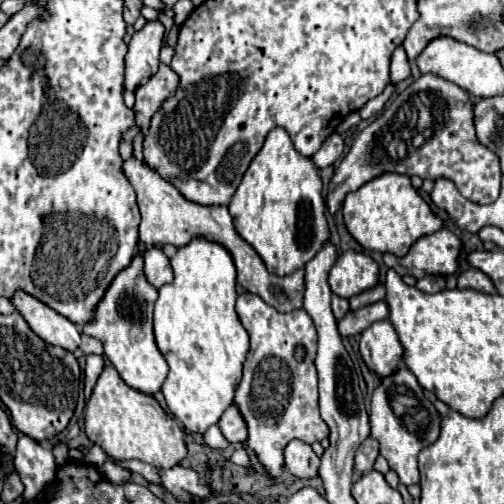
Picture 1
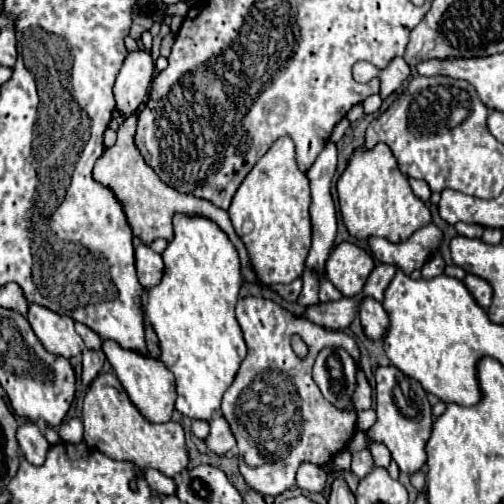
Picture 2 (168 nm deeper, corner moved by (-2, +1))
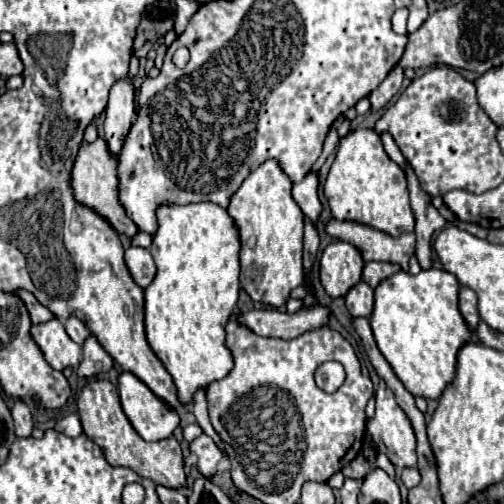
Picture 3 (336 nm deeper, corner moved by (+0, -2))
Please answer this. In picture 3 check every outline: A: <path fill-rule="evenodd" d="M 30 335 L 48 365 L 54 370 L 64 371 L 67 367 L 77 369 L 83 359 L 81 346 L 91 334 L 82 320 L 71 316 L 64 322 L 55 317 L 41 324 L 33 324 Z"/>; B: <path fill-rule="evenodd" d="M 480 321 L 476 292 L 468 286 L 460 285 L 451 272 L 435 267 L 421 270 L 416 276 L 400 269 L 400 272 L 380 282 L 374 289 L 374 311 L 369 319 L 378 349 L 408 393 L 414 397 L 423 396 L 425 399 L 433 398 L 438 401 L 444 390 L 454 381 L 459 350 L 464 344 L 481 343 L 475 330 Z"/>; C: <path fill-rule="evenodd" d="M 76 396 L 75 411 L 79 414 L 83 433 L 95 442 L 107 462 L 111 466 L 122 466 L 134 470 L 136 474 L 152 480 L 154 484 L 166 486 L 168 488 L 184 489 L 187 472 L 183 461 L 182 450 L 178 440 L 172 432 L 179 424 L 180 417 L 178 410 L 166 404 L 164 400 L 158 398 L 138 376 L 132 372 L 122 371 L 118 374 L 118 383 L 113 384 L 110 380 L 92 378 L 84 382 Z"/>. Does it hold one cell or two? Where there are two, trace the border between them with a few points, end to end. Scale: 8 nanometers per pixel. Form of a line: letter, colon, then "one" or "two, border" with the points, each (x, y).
A: two, border (64, 322), (65, 331), (80, 346)
B: two, border (461, 285), (458, 291), (459, 311), (465, 322), (474, 329)
C: two, border (117, 385), (121, 408), (131, 426), (142, 437), (148, 441), (155, 441), (172, 435)

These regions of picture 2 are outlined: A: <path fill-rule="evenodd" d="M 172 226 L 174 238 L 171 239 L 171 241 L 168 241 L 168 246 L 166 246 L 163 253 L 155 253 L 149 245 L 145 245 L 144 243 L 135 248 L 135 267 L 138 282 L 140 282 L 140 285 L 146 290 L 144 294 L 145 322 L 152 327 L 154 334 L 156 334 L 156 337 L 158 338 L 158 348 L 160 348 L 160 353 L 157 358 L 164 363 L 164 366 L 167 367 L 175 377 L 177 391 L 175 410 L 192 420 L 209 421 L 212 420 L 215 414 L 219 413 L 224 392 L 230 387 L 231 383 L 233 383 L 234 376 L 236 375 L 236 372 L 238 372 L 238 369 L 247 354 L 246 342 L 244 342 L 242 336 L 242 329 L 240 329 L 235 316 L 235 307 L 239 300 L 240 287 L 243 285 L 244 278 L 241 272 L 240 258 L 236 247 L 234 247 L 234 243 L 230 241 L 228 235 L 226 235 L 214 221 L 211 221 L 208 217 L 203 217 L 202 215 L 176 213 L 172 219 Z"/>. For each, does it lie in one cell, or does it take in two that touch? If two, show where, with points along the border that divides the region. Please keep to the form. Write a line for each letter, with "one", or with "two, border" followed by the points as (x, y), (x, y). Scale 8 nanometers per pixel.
A: two, border (161, 254), (164, 266), (161, 278), (146, 291)

